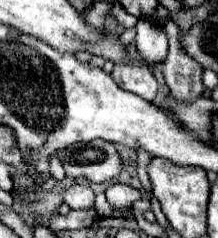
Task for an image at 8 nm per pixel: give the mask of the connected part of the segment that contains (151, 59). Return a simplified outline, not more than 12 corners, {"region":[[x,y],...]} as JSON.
{"region":[[139,19],[135,47],[149,67],[167,55],[165,31]]}

